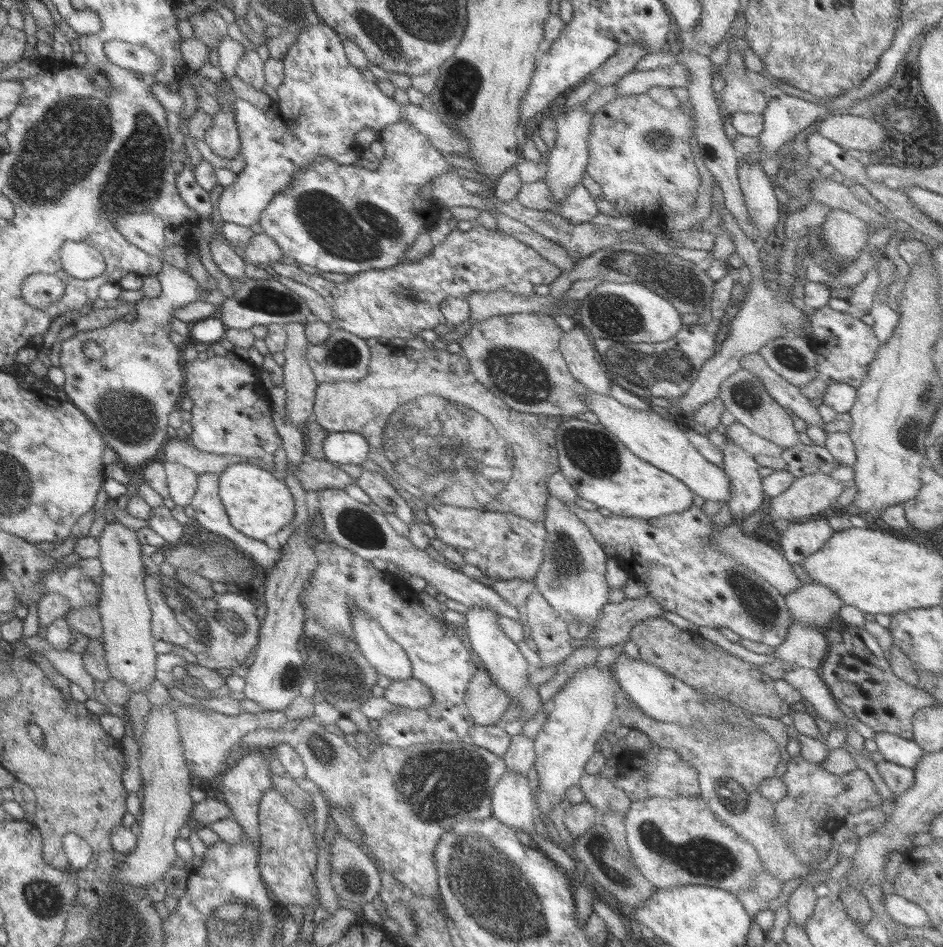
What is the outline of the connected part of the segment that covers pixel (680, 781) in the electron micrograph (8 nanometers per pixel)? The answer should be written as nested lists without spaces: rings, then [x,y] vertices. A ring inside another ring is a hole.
[[[648,740],[649,748],[627,748],[615,758],[615,775],[613,785],[622,791],[629,801],[643,801],[645,799],[699,796],[697,772],[693,766],[681,762],[681,758],[667,748],[655,746],[652,740]]]

